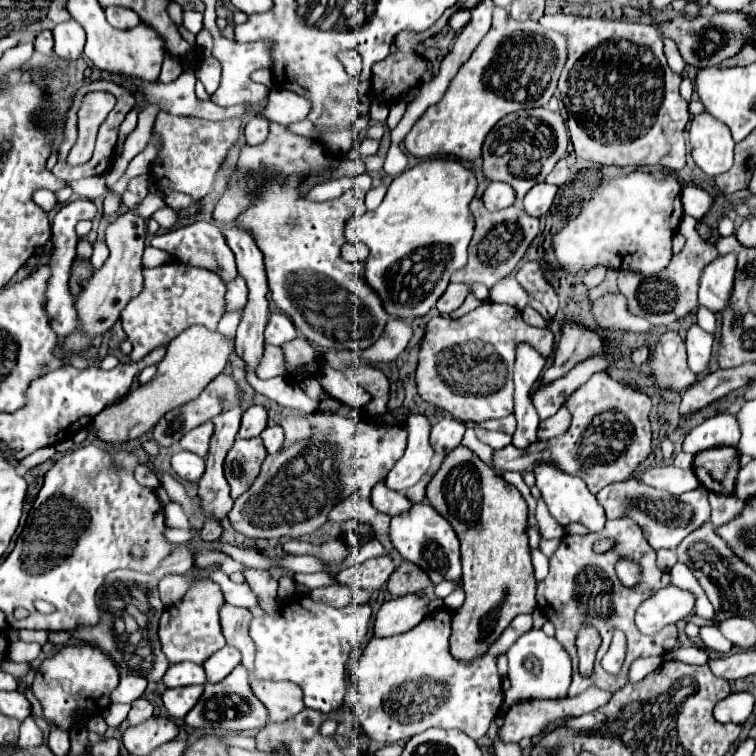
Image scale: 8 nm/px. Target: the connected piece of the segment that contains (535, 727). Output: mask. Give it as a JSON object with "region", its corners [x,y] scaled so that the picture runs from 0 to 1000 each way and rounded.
{"region":[[[779,909],[770,919],[762,919],[762,922],[746,922],[746,925],[693,925],[693,927],[685,927],[680,930],[669,948],[667,948],[667,959],[661,962],[661,975],[667,980],[688,980],[693,975],[712,975],[720,970],[720,964],[735,954],[747,954],[754,948],[765,948],[767,946],[780,943],[796,933],[802,933],[807,927],[810,917],[807,914],[796,914],[791,909]]]}

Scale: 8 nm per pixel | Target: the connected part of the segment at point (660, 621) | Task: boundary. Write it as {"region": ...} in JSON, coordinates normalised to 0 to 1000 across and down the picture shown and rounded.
{"region":[[[884,774],[868,782],[860,792],[854,792],[841,808],[841,827],[849,837],[862,840],[886,824],[897,824],[918,806],[918,787],[913,782],[902,782],[892,774]]]}

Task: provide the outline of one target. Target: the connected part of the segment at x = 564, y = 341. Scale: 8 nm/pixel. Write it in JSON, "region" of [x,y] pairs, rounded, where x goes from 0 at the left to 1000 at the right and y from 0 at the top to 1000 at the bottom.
{"region":[[[749,427],[743,435],[743,446],[735,456],[733,480],[720,491],[717,507],[722,509],[749,496],[749,491],[754,491],[762,480],[767,480],[770,475],[778,475],[780,470],[794,470],[796,459],[799,459],[799,451],[791,440],[778,438],[759,427]]]}

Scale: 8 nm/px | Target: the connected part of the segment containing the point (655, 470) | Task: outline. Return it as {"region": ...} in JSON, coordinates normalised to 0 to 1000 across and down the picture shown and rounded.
{"region":[[[892,615],[860,618],[860,620],[854,620],[849,626],[847,636],[860,642],[860,644],[865,644],[865,647],[884,649],[889,655],[899,655],[905,649],[915,649],[915,647],[921,647],[926,642],[915,620],[897,620]]]}

